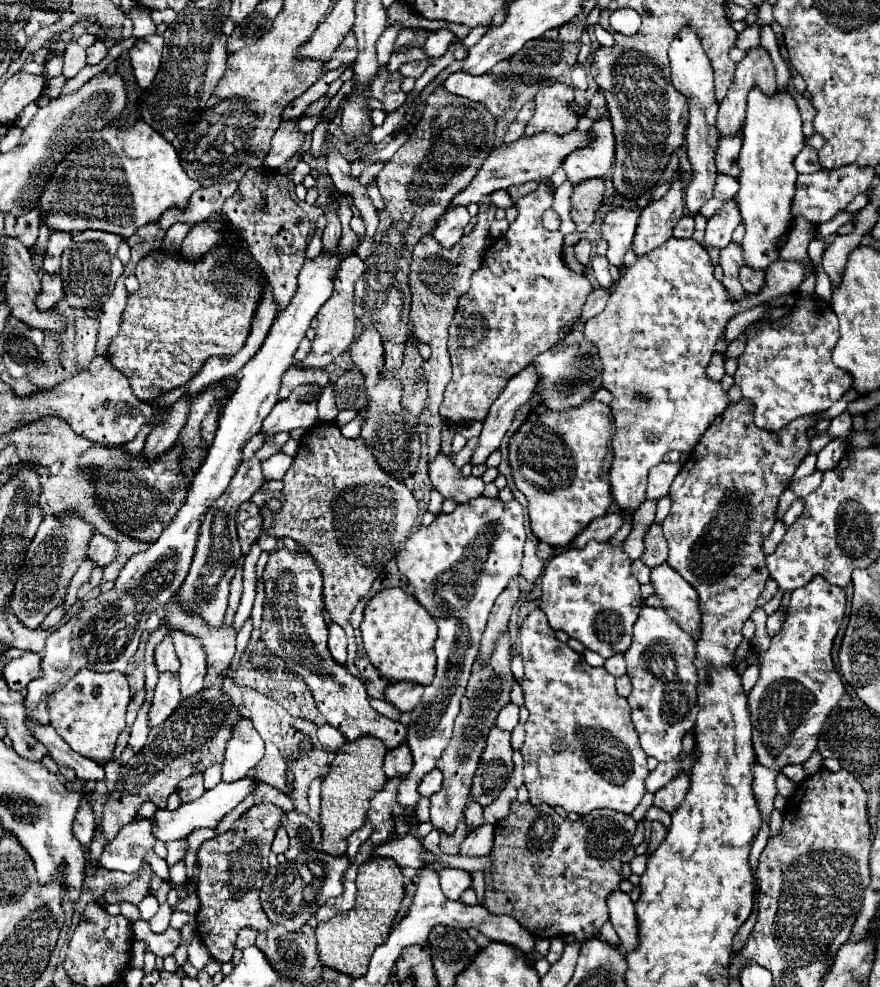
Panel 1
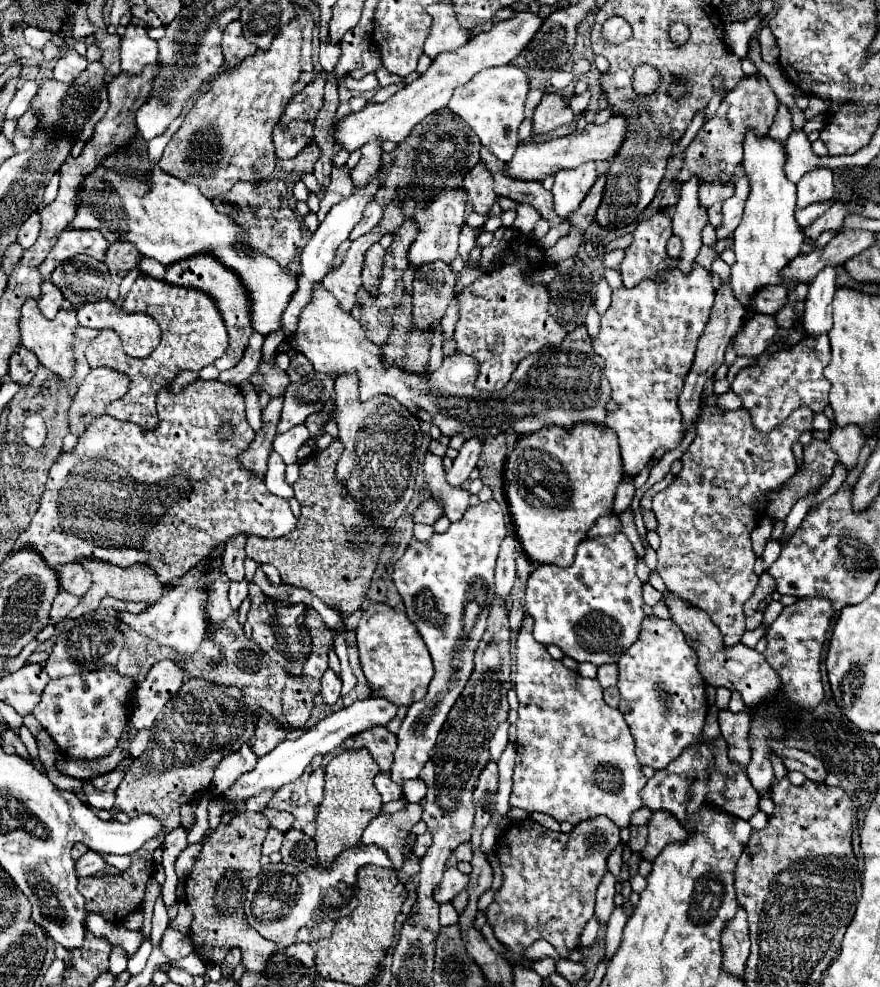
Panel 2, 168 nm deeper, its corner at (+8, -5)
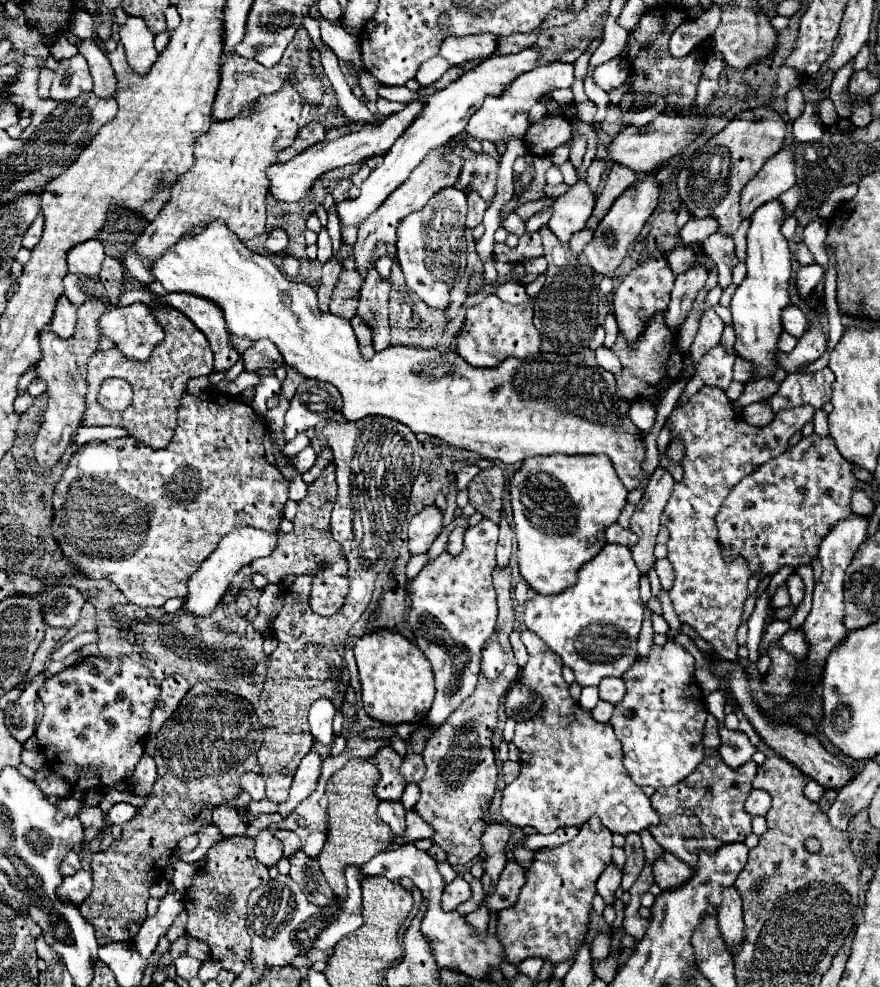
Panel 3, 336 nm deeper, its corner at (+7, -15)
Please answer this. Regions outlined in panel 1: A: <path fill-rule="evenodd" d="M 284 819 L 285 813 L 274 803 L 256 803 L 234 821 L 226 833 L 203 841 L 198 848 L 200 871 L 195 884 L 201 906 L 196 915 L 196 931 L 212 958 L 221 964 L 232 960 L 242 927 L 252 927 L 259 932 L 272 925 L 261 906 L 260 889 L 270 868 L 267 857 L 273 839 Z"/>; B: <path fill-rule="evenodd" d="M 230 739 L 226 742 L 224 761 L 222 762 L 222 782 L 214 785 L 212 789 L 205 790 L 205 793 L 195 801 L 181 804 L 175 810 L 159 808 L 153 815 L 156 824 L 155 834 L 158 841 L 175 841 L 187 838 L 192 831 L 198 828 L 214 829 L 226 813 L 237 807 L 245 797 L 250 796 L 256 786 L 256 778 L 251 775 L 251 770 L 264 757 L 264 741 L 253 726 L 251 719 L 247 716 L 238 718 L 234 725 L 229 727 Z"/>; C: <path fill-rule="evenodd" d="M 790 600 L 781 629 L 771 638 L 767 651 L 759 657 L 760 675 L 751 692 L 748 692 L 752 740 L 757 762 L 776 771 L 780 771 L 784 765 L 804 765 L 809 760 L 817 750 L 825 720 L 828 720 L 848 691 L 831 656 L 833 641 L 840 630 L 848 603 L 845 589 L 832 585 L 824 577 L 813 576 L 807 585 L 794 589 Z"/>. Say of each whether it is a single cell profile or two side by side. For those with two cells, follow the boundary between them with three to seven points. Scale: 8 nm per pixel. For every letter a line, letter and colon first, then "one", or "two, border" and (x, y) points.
A: one
B: two, border (250, 775), (248, 774), (231, 782), (222, 782)
C: one

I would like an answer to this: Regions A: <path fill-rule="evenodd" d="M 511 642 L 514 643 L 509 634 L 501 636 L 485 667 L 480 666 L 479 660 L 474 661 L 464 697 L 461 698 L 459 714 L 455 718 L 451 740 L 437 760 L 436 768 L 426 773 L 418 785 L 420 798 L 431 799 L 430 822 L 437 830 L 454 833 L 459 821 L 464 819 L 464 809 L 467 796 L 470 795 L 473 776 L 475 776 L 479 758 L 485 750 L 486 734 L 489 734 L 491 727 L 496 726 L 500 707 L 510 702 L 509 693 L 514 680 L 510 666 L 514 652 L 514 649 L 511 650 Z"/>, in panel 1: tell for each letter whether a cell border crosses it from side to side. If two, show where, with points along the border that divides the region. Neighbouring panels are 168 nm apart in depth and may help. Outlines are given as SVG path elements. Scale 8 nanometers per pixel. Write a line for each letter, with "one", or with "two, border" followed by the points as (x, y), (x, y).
A: two, border (435, 768), (442, 772), (442, 783), (430, 798)

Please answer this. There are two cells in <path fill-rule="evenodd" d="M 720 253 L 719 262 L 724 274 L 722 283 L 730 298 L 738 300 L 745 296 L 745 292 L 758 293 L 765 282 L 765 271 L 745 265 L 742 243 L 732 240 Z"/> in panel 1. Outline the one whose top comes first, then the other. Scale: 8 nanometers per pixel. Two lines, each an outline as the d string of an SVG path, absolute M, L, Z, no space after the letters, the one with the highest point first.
M729 242L729 245L721 249L719 258L720 267L723 269L723 286L728 290L732 300L743 298L745 292L739 282L739 268L745 265L744 249L742 243Z
M743 265L739 268L739 282L747 293L758 293L765 282L765 271Z

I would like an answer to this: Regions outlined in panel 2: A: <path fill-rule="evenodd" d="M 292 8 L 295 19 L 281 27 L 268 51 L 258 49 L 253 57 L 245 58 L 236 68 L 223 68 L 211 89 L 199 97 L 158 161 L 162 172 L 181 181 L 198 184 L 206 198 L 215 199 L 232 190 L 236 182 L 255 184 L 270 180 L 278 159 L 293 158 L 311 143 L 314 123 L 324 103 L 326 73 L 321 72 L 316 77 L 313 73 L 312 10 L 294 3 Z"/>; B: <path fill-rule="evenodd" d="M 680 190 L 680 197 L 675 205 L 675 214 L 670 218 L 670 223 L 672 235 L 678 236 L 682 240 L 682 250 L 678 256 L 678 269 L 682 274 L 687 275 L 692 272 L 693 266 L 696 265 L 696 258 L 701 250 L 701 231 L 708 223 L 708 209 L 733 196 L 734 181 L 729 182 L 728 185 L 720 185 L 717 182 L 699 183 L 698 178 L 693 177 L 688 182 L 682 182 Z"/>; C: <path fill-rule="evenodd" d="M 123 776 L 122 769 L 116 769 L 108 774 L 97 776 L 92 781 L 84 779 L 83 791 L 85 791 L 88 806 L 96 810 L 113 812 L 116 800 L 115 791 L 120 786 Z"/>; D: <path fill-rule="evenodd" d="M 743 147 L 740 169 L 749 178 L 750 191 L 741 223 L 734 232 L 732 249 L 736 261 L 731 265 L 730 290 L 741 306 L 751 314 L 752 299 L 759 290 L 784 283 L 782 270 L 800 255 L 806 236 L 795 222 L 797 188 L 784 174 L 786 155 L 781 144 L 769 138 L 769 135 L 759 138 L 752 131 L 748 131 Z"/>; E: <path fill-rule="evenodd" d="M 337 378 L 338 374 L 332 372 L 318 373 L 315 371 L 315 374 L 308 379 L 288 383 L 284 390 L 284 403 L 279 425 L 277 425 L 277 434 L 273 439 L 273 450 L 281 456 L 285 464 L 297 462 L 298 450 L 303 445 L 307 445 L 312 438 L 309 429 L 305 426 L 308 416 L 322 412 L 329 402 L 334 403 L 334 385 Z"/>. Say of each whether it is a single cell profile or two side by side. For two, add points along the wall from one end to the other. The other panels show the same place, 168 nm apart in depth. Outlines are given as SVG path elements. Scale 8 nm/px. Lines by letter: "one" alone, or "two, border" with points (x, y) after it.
A: two, border (314, 77), (287, 104), (278, 123), (271, 132), (274, 153), (278, 158)
B: two, border (700, 183), (697, 191), (697, 203), (707, 209)
C: two, border (92, 781), (91, 783), (98, 789), (114, 791)
D: one
E: two, border (304, 423), (294, 425), (290, 429), (277, 433)

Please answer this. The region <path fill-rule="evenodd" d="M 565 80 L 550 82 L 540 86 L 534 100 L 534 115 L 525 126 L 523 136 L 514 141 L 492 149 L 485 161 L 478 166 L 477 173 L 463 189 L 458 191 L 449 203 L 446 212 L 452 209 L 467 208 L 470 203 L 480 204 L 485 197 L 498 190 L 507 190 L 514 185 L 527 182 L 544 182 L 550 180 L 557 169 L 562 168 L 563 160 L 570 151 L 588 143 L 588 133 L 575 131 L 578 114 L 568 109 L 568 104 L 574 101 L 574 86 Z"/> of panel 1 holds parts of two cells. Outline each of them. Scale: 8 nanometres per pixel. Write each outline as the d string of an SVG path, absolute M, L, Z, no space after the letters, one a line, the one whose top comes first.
M564 81L540 86L534 100L534 115L525 126L524 137L538 133L565 135L577 128L578 114L568 109L568 104L574 101L574 86L567 81L565 85Z
M573 130L565 135L554 133L538 133L530 137L520 137L518 141L507 143L492 149L487 154L485 161L478 166L477 173L463 189L458 191L449 203L446 212L452 209L467 208L470 203L480 204L485 197L491 196L498 190L507 190L514 185L521 185L527 182L544 182L550 180L557 169L562 168L563 160L570 151L578 149L588 143L588 133Z

